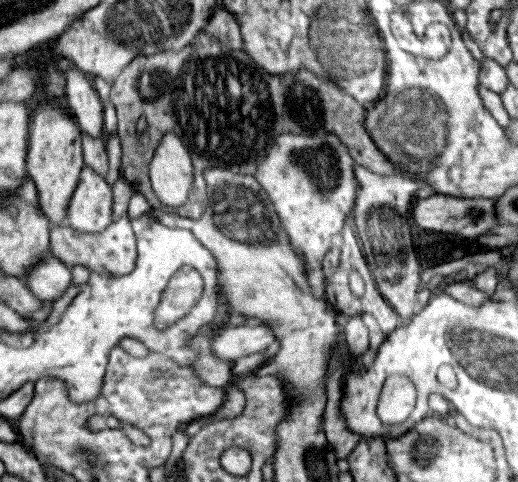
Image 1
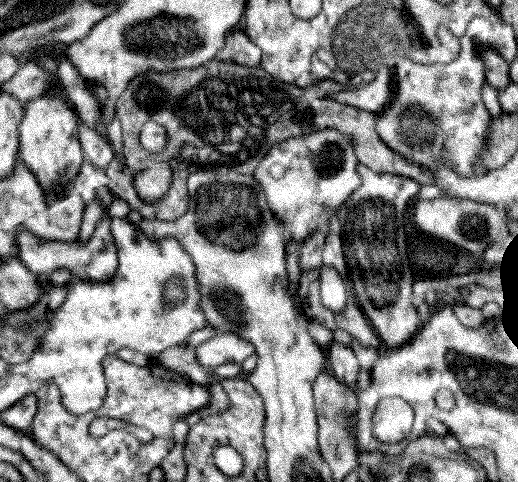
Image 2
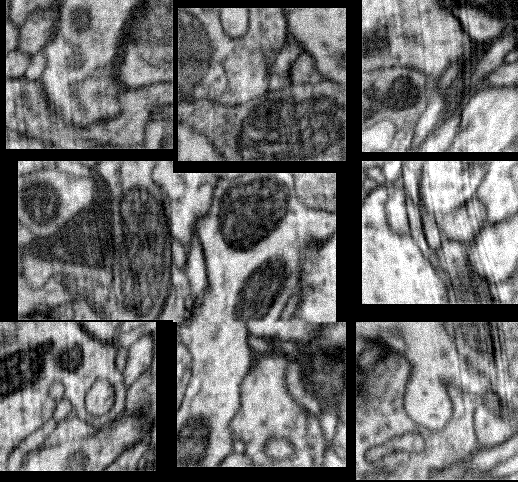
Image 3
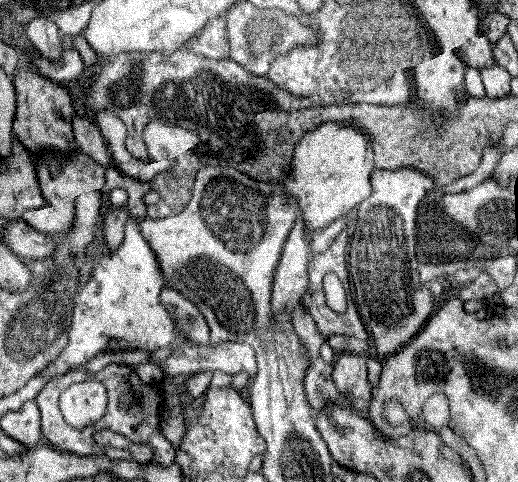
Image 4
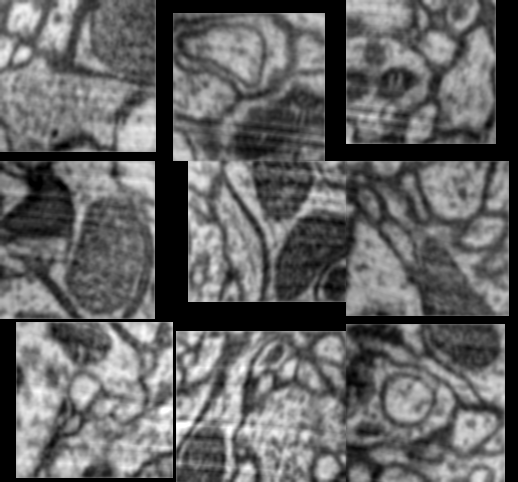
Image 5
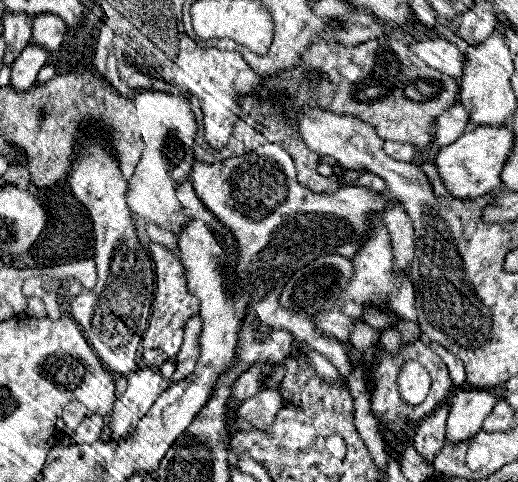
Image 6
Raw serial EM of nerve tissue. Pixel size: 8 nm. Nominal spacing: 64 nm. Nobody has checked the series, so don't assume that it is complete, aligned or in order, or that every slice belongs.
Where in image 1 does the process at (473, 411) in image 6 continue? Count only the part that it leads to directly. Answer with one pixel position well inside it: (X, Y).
(11, 409)

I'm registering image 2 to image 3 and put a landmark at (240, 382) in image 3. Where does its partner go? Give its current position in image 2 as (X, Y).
(262, 408)

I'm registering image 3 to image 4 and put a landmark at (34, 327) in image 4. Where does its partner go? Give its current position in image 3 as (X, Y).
(480, 330)

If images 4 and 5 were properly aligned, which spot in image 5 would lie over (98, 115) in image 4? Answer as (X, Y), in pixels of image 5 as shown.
(407, 103)

